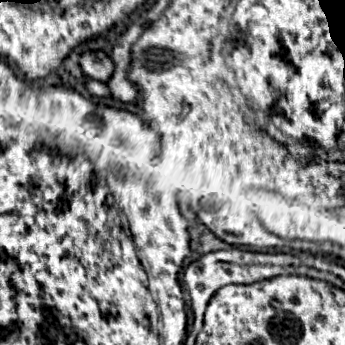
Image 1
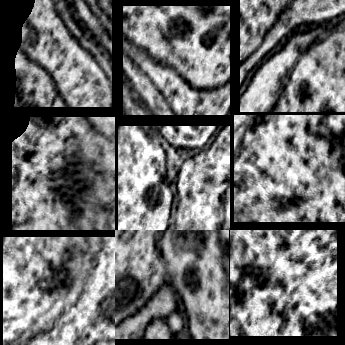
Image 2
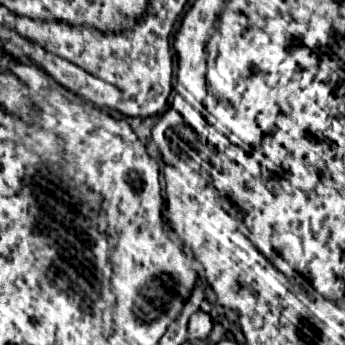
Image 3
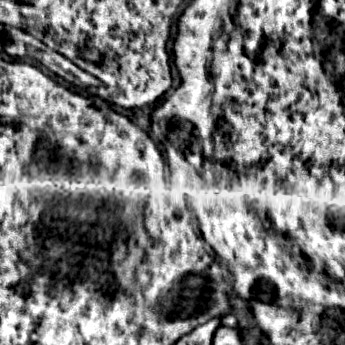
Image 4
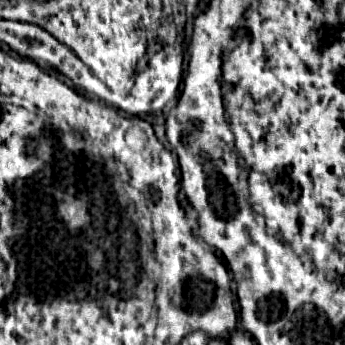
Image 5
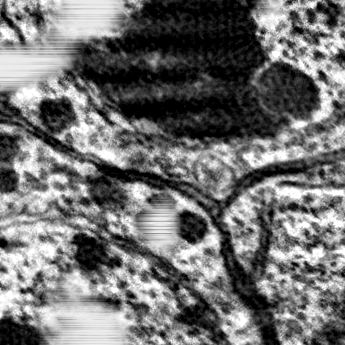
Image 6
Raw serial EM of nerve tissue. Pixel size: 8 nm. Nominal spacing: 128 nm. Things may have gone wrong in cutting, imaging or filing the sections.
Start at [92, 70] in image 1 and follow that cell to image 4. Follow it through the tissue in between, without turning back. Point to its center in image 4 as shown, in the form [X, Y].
[227, 344]

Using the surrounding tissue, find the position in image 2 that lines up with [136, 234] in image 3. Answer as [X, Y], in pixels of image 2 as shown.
[141, 241]

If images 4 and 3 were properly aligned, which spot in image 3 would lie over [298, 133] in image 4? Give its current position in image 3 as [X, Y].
[296, 127]

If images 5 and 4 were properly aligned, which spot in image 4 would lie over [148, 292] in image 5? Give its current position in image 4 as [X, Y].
[155, 294]

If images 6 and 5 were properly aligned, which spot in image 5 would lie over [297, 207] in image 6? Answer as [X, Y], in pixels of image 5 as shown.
[110, 61]

